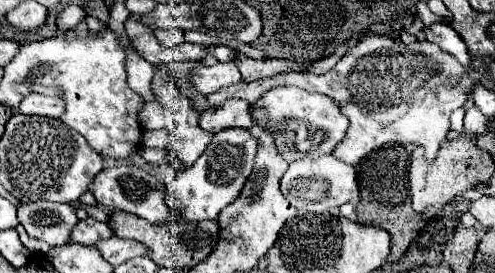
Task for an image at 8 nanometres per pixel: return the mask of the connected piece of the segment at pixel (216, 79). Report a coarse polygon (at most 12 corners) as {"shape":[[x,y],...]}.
{"shape":[[234,61],[200,65],[190,85],[202,95],[242,81]]}

